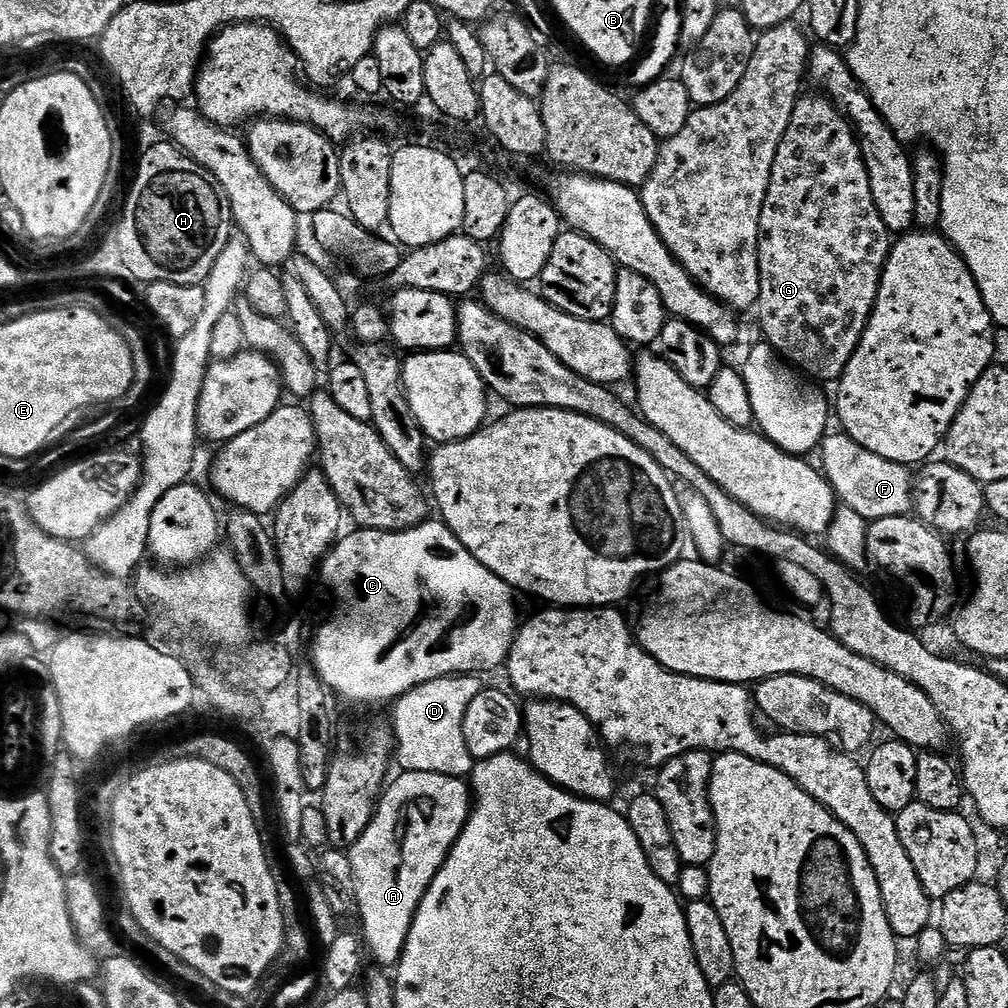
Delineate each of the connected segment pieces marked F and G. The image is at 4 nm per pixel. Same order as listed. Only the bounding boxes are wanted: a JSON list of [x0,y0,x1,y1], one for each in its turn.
[[818,434,914,522],[756,94,894,384]]

